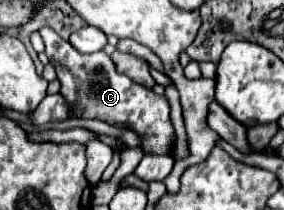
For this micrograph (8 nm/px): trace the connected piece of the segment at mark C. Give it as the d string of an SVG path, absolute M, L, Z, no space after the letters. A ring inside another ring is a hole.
M48 26L40 30L40 36L46 44L46 56L56 68L56 76L62 84L60 94L70 106L70 118L100 120L112 126L124 126L140 136L140 148L144 150L144 154L170 154L176 132L170 122L170 104L166 96L158 96L150 88L142 88L128 76L118 74L114 70L110 54L106 52L82 54Z

